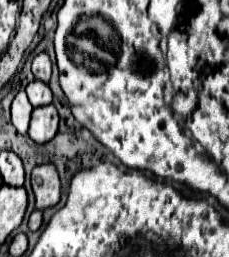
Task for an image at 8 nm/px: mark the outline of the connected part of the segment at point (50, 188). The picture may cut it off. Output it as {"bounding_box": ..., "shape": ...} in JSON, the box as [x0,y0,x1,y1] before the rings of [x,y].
{"bounding_box":[31,164,61,208],"shape":[[[39,164],[31,172],[31,186],[37,198],[37,208],[55,206],[61,198],[61,182],[53,164]]]}

